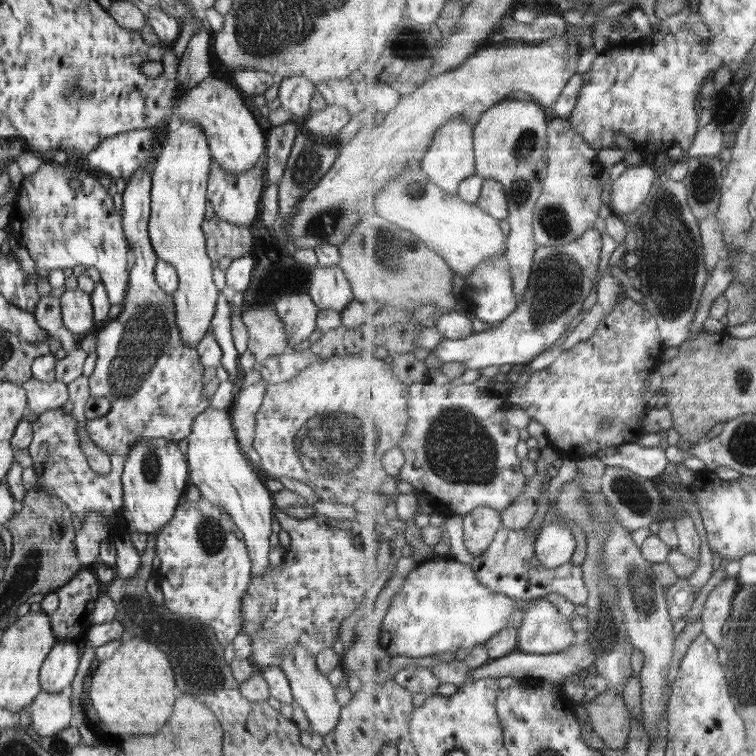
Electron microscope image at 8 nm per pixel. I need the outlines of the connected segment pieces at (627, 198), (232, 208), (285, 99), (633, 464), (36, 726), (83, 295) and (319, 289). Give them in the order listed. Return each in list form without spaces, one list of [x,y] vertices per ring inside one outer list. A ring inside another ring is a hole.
[[[652,164],[629,167],[613,185],[612,202],[610,208],[612,212],[618,214],[631,214],[636,212],[650,196],[656,187],[660,170],[654,168]]]
[[[211,160],[210,176],[207,182],[207,199],[215,209],[215,216],[240,226],[250,226],[258,216],[260,200],[265,184],[265,162],[256,162],[253,168],[240,175],[227,172],[216,160]]]
[[[292,76],[280,80],[281,106],[290,110],[291,121],[301,123],[310,114],[310,100],[315,90],[315,84],[302,76]]]
[[[637,443],[610,445],[600,449],[596,456],[607,466],[624,466],[646,478],[662,476],[673,462],[661,446],[648,447]]]
[[[40,691],[29,708],[30,726],[39,736],[45,736],[45,738],[56,736],[62,732],[62,729],[70,726],[71,705],[70,698],[63,691],[60,693]]]
[[[66,290],[60,298],[64,326],[78,339],[95,325],[91,294],[81,290]]]
[[[337,265],[318,266],[312,272],[309,295],[317,308],[344,311],[354,300],[345,272]]]

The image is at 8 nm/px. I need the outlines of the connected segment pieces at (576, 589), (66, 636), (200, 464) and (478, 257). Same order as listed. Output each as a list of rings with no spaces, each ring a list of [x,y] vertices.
[[[543,526],[534,532],[528,530],[513,530],[505,527],[497,537],[494,545],[483,556],[473,563],[478,579],[488,584],[494,592],[508,594],[516,599],[535,600],[546,597],[550,593],[566,595],[578,605],[589,604],[592,590],[585,581],[583,564],[569,562],[558,568],[548,568],[539,558],[537,538]]]
[[[82,568],[70,582],[55,591],[59,596],[59,605],[50,615],[50,622],[52,633],[58,642],[79,640],[86,625],[89,625],[100,588],[95,574]]]
[[[208,406],[204,412],[200,412],[192,422],[192,432],[188,437],[188,451],[185,454],[188,465],[189,484],[195,484],[200,489],[201,497],[213,504],[218,504],[226,510],[237,527],[237,531],[248,549],[251,559],[251,576],[260,577],[269,568],[270,544],[272,532],[272,520],[274,520],[273,496],[265,488],[257,474],[257,468],[247,458],[247,454],[241,451],[239,441],[236,438],[232,424],[231,412]]]
[[[425,169],[403,172],[378,194],[378,213],[402,228],[421,236],[439,252],[455,271],[464,277],[472,275],[484,261],[508,254],[510,244],[501,219],[490,214],[479,203],[472,203],[459,194],[448,193]]]

